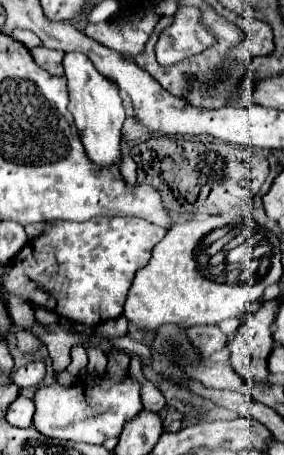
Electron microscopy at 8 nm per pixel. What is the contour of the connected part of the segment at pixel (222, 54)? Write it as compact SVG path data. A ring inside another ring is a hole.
M163 16L158 26L154 28L154 34L150 36L146 50L138 56L132 56L130 60L134 60L140 68L144 68L146 72L150 72L168 92L172 92L174 96L186 98L192 106L200 106L200 108L220 108L220 106L228 106L230 100L236 96L234 88L240 84L240 80L248 74L246 68L238 70L234 60L228 60L228 50L210 50L210 52L200 52L192 58L186 58L184 62L178 62L176 66L160 66L156 62L154 56L154 44L158 40L158 34L173 22L172 16Z

